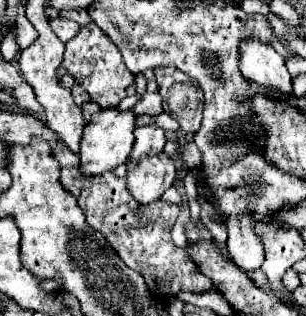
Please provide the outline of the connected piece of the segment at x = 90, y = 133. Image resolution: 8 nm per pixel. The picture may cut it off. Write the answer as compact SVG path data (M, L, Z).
M104 109L92 117L86 125L82 141L80 141L80 171L82 175L102 175L106 171L116 169L118 165L128 161L128 155L134 145L134 127L136 127L134 111L120 113L118 109Z

